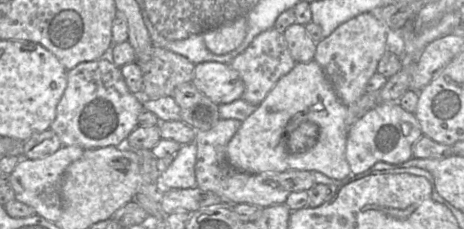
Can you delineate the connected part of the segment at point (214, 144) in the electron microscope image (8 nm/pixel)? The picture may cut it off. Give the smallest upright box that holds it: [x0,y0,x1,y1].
[194,119,315,208]

